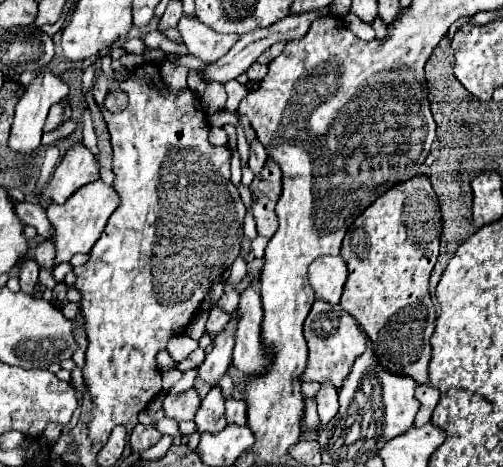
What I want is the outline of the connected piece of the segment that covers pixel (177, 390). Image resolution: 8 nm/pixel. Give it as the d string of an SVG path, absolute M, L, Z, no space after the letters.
M197 368L183 373L182 378L169 389L169 393L180 394L193 387L193 383L197 377Z

